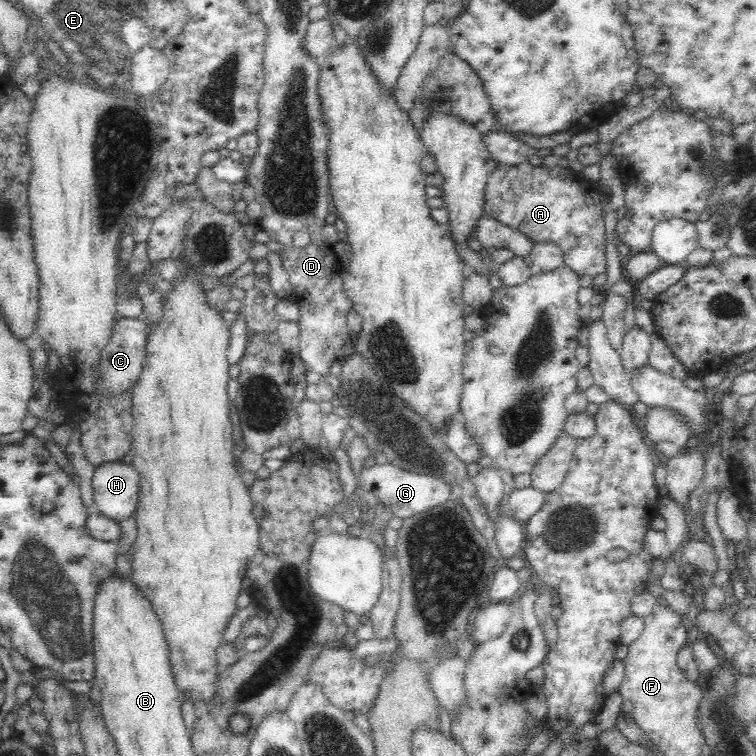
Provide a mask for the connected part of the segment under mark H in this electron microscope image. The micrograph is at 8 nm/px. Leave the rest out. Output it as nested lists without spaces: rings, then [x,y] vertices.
[[[122,460],[100,463],[95,468],[91,485],[94,501],[102,515],[121,521],[135,512],[140,487],[139,474],[132,463],[123,464]]]

